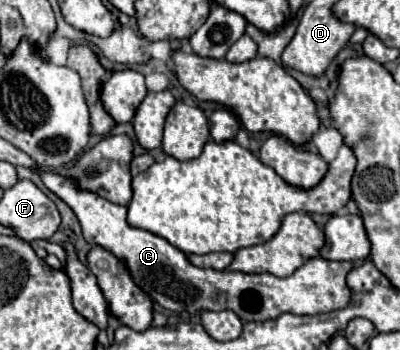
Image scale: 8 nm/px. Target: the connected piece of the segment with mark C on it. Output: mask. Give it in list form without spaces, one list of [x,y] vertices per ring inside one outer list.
[[[42,172],[42,182],[46,184],[48,190],[52,190],[58,198],[62,198],[78,216],[80,224],[82,224],[82,232],[84,238],[90,244],[98,244],[104,246],[106,250],[110,250],[112,254],[116,254],[118,258],[126,260],[134,282],[146,292],[150,294],[150,298],[154,302],[158,302],[162,308],[172,310],[172,312],[202,312],[202,310],[232,310],[234,314],[238,314],[238,318],[242,322],[250,322],[250,320],[270,320],[270,318],[278,318],[280,314],[298,314],[298,316],[314,316],[314,314],[322,314],[322,312],[332,312],[332,310],[340,310],[348,304],[350,300],[350,288],[346,286],[346,274],[350,272],[352,264],[350,262],[332,262],[332,260],[324,260],[320,256],[306,260],[292,276],[286,278],[278,278],[274,274],[244,274],[244,272],[220,272],[220,270],[210,270],[210,268],[196,268],[188,262],[186,254],[180,252],[178,248],[174,248],[170,242],[166,242],[164,238],[150,234],[146,230],[138,230],[132,228],[126,222],[126,208],[112,204],[104,198],[100,198],[98,194],[92,192],[82,192],[74,186],[74,182],[70,178],[64,178],[62,174],[56,172]]]

